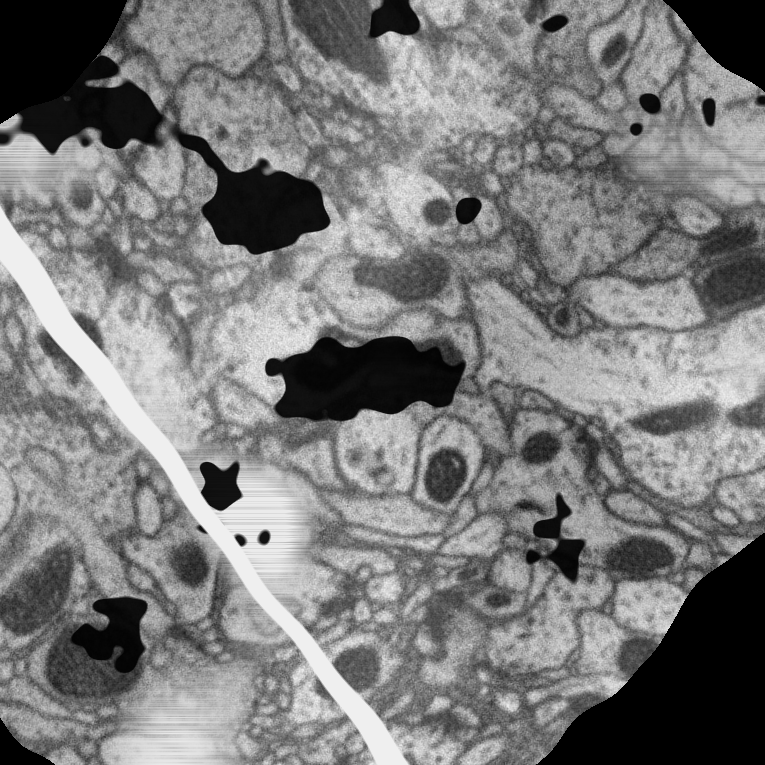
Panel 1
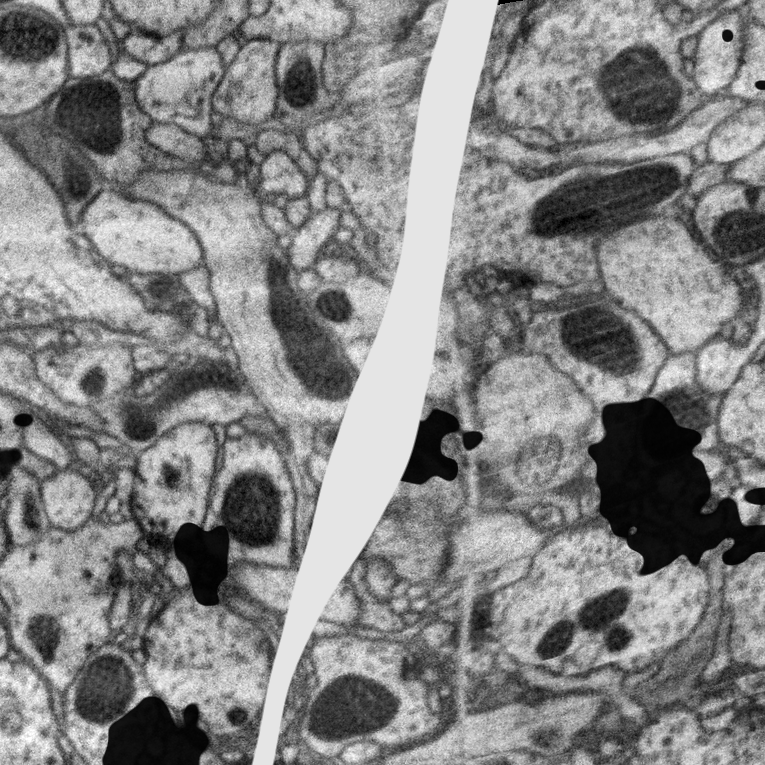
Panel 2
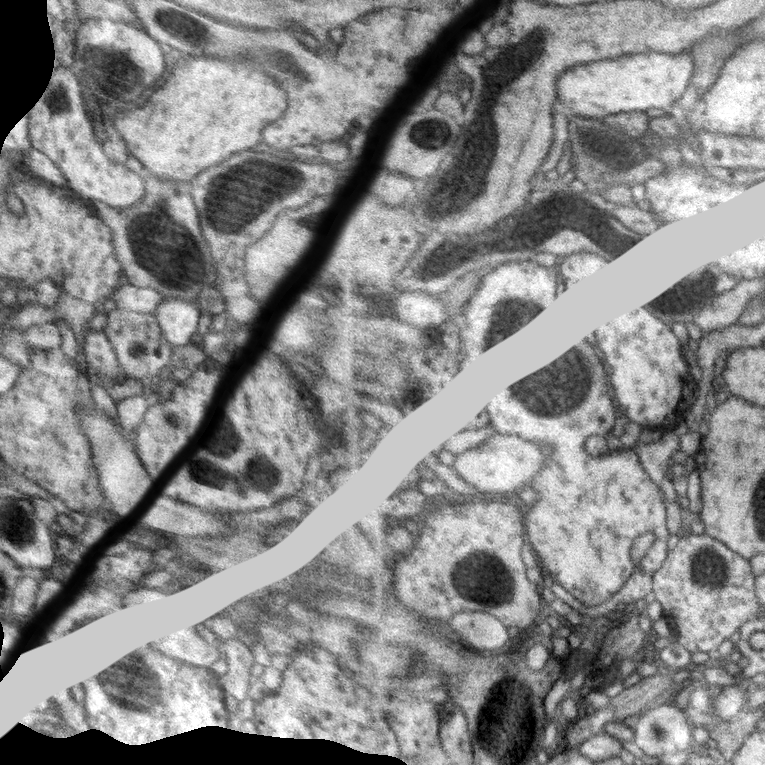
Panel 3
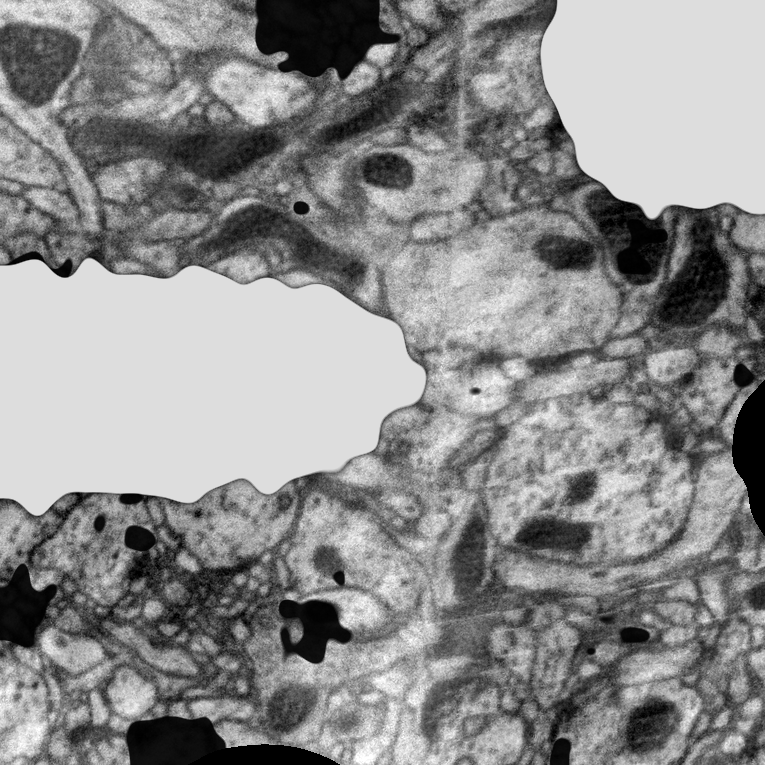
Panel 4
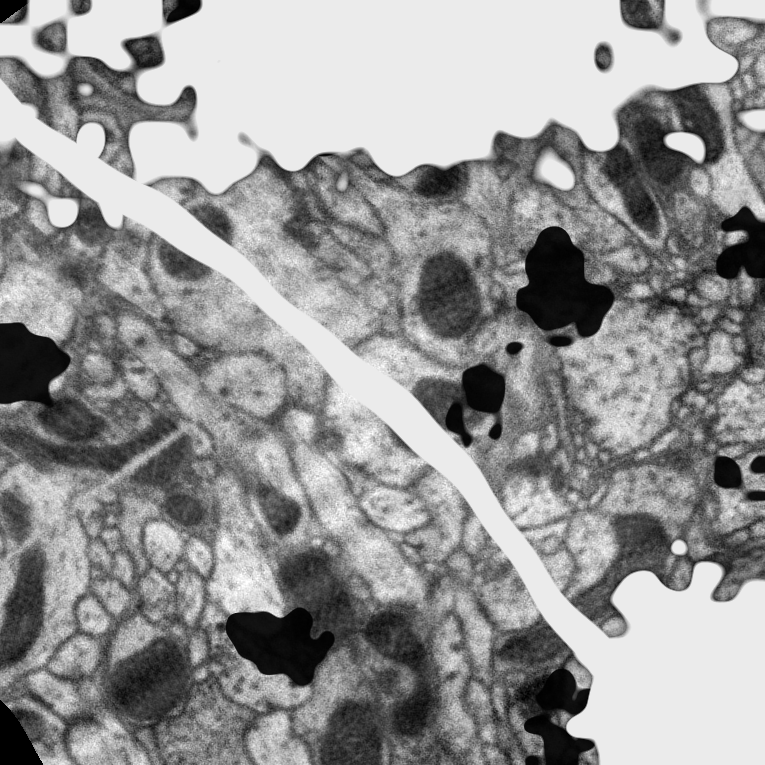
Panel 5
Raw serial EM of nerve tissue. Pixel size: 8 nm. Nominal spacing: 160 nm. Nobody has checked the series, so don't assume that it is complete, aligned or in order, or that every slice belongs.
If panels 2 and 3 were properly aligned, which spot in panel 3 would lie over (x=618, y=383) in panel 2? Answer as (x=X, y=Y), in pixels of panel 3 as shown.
(x=242, y=226)

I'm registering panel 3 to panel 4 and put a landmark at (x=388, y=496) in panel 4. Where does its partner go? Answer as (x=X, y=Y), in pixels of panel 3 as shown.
(x=426, y=497)

